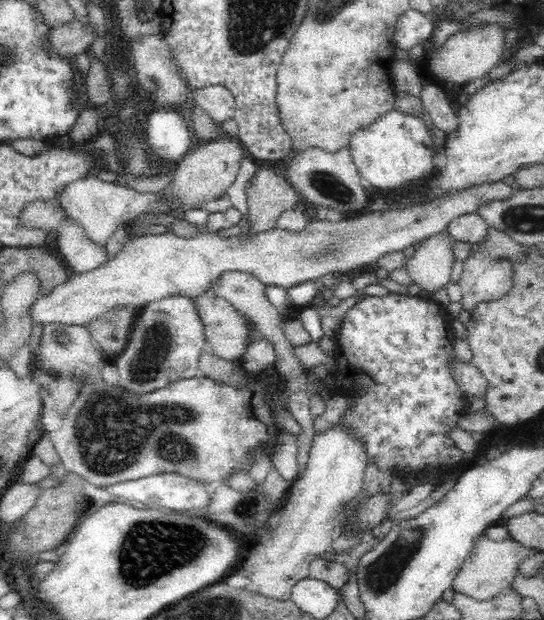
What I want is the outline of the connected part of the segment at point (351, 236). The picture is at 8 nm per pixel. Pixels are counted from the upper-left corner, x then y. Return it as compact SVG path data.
M503 181L481 183L464 190L453 191L448 196L439 196L429 203L405 207L404 210L385 210L383 214L365 215L364 218L354 219L352 222L311 220L303 231L285 231L275 227L271 231L263 231L257 235L247 233L244 236L221 238L217 232L208 232L187 239L171 232L158 235L143 234L143 237L127 239L118 254L110 260L107 258L97 269L87 273L73 273L65 284L60 284L50 294L37 298L31 306L29 317L32 323L41 323L41 325L55 322L63 325L86 325L111 308L131 306L141 309L148 303L165 299L170 295L181 295L193 300L211 289L213 281L217 281L225 271L249 273L263 285L289 289L307 281L320 279L319 277L327 273L345 274L361 265L375 263L393 251L410 251L412 244L445 230L447 223L455 217L475 212L482 203L507 199L515 191L517 189L511 188Z

